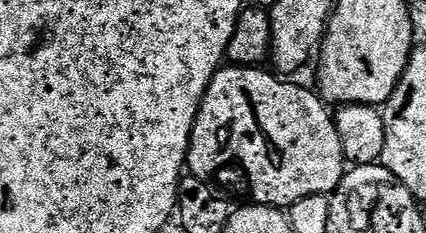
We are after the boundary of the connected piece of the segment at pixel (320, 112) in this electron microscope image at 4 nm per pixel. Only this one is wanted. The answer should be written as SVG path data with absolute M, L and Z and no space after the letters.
M226 64L215 72L192 128L186 153L189 173L210 182L210 170L218 170L222 177L221 185L227 191L235 190L242 200L255 206L288 208L296 204L296 200L304 200L304 196L333 195L342 183L348 163L331 107L315 91L306 91L267 70L257 66Z

